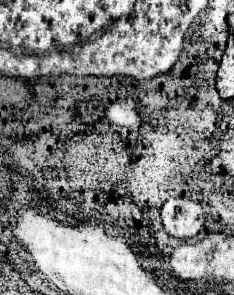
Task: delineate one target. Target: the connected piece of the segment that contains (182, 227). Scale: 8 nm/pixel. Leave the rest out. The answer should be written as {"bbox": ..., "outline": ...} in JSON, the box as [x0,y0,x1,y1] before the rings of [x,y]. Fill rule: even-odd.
{"bbox":[161,198,205,240],"outline":[[[169,198],[161,206],[161,220],[169,236],[179,240],[189,240],[201,232],[205,224],[205,214],[203,208],[193,200]]]}

